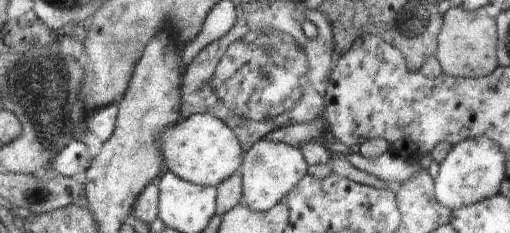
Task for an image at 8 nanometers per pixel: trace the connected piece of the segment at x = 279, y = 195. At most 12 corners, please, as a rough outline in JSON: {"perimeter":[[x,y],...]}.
{"perimeter":[[267,137],[241,166],[242,205],[272,210],[305,177],[299,149]]}

